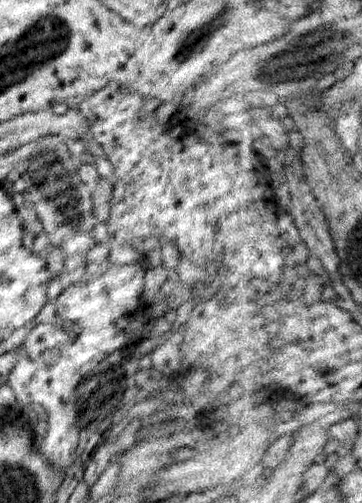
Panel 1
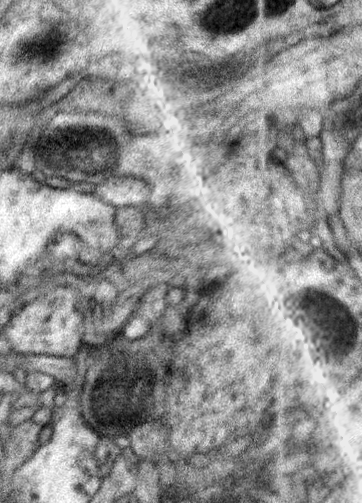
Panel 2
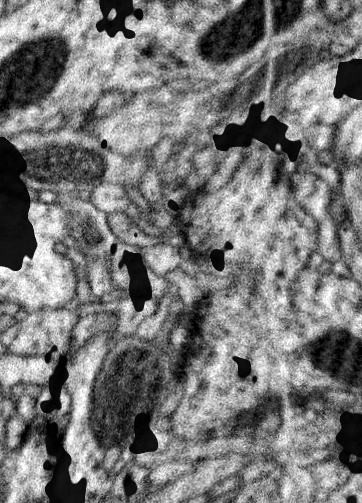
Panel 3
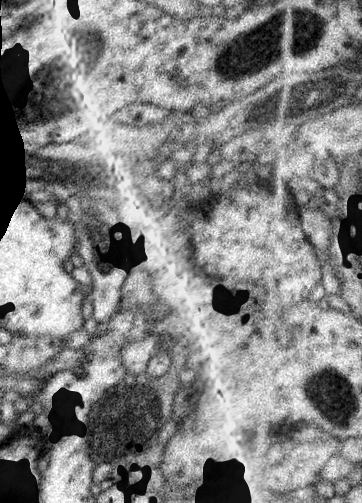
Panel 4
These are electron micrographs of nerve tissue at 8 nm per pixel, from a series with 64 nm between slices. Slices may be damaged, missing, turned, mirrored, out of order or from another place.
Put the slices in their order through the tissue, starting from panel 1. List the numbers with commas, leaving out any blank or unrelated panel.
1, 4, 3, 2

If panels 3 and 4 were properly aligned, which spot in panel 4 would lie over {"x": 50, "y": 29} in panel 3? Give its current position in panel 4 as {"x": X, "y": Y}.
{"x": 81, "y": 28}

